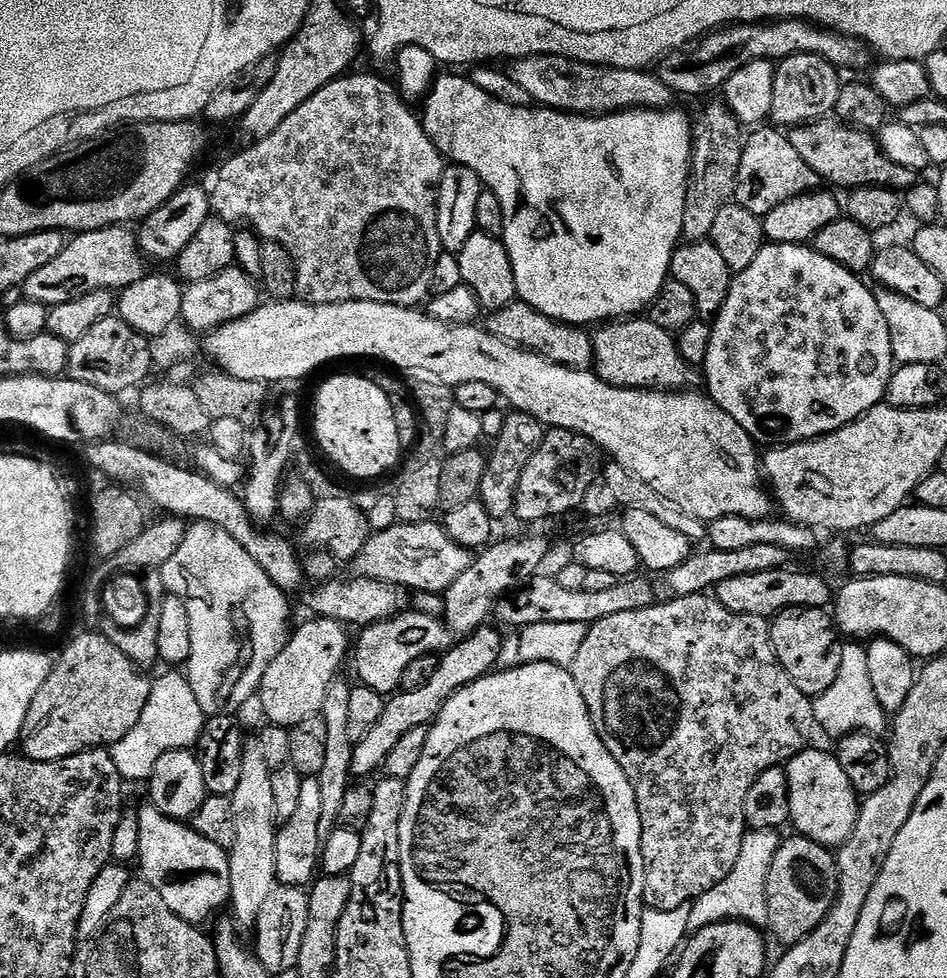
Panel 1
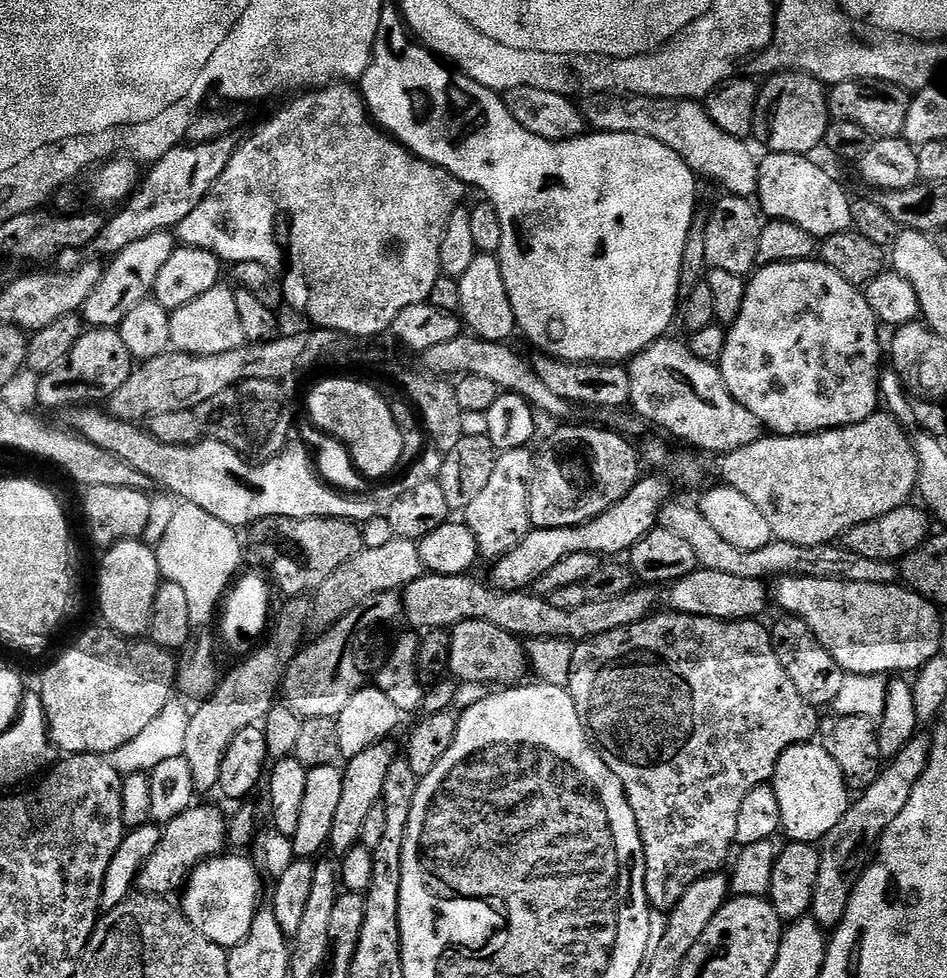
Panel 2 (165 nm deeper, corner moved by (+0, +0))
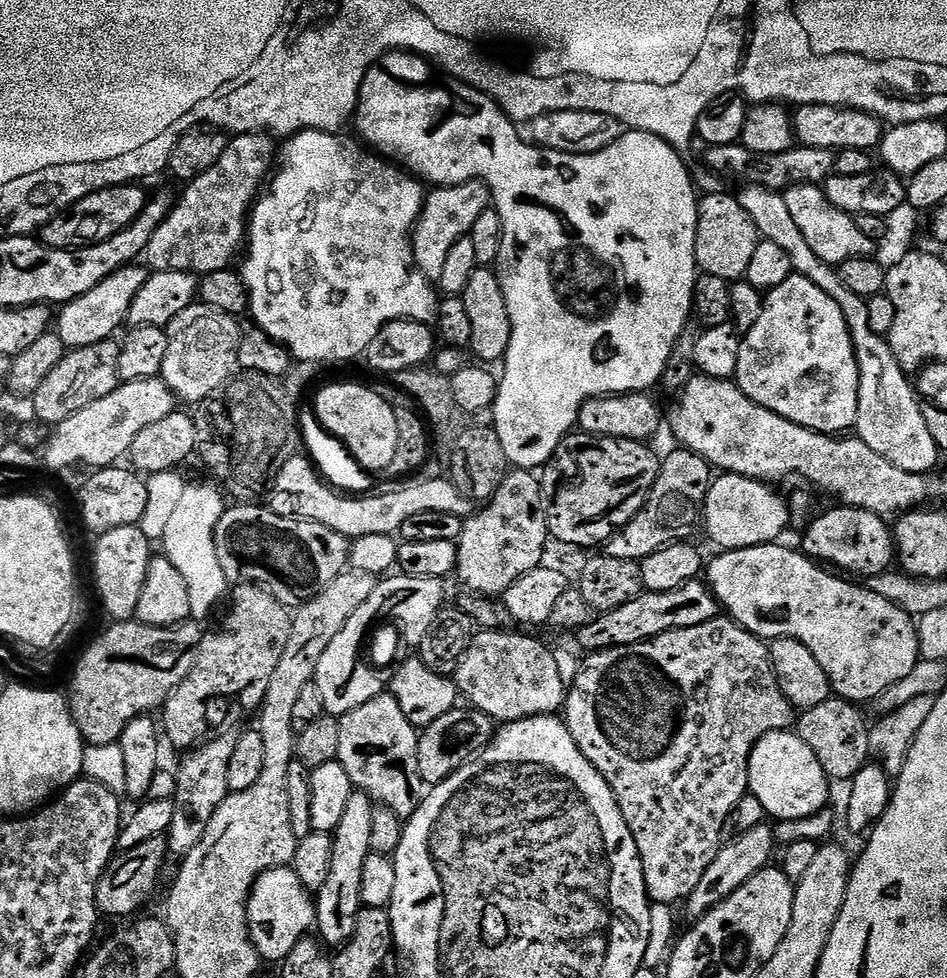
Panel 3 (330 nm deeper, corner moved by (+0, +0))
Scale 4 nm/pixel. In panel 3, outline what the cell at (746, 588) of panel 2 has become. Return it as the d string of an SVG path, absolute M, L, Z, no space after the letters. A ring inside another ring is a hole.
M697 578L678 586L678 590L665 592L644 591L634 602L626 602L626 606L618 606L618 610L601 612L589 624L575 633L585 653L601 652L607 648L630 646L643 640L653 640L658 634L678 630L686 626L702 626L702 622L710 622L721 615L722 609L716 601L716 595L703 579Z

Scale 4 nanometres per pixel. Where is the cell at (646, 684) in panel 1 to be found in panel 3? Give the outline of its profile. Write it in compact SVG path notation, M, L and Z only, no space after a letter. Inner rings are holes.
M717 618L710 622L702 622L702 626L686 626L678 630L663 632L653 640L643 640L630 646L607 648L601 652L593 652L579 665L576 681L567 689L566 699L562 707L562 719L567 724L574 742L578 742L578 750L586 754L589 762L606 778L616 801L620 804L622 818L626 818L626 826L630 826L630 834L634 834L634 842L638 846L638 854L644 871L643 891L652 904L667 904L687 901L688 895L698 886L706 866L716 857L716 851L722 847L724 823L728 820L730 810L738 806L748 791L748 763L754 746L766 734L791 729L794 724L794 709L791 702L782 694L776 681L776 675L770 662L769 645L747 632L741 624L731 618Z

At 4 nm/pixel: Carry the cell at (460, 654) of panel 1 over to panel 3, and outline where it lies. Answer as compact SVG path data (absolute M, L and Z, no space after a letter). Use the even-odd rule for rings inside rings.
M353 791L350 802L346 802L346 810L338 821L336 831L331 833L332 853L330 854L330 872L326 874L326 882L315 893L316 906L315 931L325 945L342 946L354 934L354 922L358 922L362 898L362 866L372 853L370 834L374 819L374 801L367 792Z

